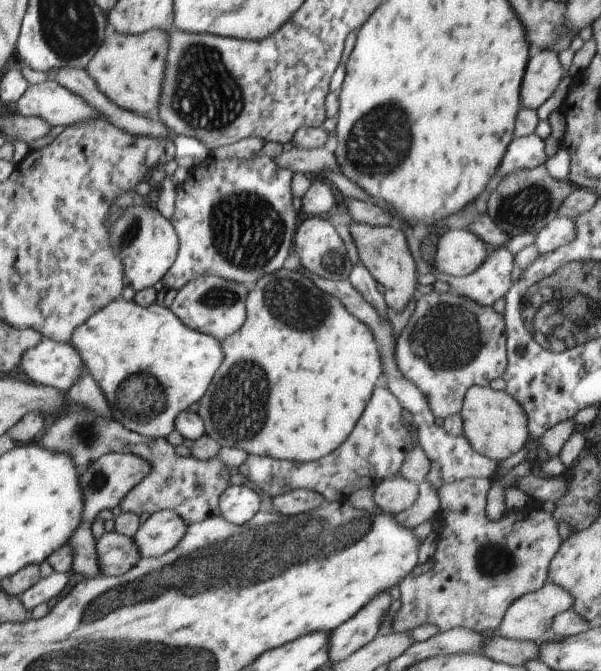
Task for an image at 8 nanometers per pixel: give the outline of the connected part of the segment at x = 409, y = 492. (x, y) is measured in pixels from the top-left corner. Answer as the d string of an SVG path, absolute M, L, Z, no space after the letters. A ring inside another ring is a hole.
M399 472L377 485L373 494L376 506L382 512L393 515L408 510L418 495L419 485L406 480Z

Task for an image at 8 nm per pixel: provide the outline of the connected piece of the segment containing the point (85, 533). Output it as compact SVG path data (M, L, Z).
M82 522L71 535L69 546L73 551L72 569L83 577L102 575L97 562L95 539L91 532L91 524Z

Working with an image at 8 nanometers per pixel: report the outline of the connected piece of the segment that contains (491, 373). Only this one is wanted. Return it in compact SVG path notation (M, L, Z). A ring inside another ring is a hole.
M431 291L418 295L416 308L397 338L394 358L398 370L418 386L424 394L430 412L436 418L446 418L461 412L466 391L471 386L490 387L490 382L500 378L507 366L507 330L503 315L492 306L481 305L458 293Z

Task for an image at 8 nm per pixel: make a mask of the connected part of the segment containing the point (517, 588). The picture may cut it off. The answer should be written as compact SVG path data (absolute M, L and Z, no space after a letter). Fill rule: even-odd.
M480 477L464 478L464 480L456 480L454 482L442 484L442 488L439 490L439 516L442 524L442 530L438 532L439 542L437 549L432 556L434 565L430 570L428 570L428 572L417 577L411 577L408 575L398 584L398 590L401 596L401 606L396 614L394 614L394 620L392 622L393 632L404 632L404 634L411 636L412 630L414 630L414 628L418 628L418 626L422 626L422 624L435 624L442 632L450 630L454 627L470 628L470 630L476 630L476 632L480 633L484 630L493 630L496 632L497 628L500 628L500 622L502 622L502 618L504 618L504 613L508 610L508 608L510 608L510 604L512 604L512 602L516 602L516 600L518 600L521 596L524 596L524 594L536 592L549 580L548 571L550 561L554 558L554 556L556 556L556 552L558 552L561 545L556 520L552 520L552 515L548 512L532 511L529 514L526 514L526 512L522 512L522 510L515 509L507 510L506 514L500 520L492 522L486 514L487 496L489 490L491 489L492 483L493 480Z

